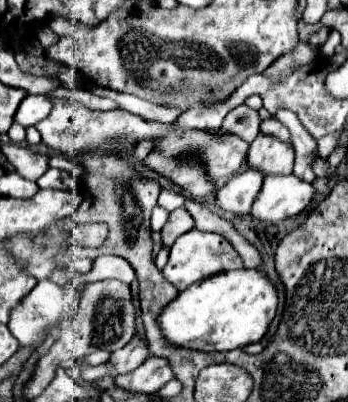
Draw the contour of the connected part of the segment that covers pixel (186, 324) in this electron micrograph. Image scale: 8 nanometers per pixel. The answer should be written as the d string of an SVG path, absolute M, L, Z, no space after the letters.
M241 268L215 274L183 290L161 310L159 328L163 330L163 336L175 346L203 352L227 352L259 342L275 318L277 306L277 288L269 276L257 268Z

